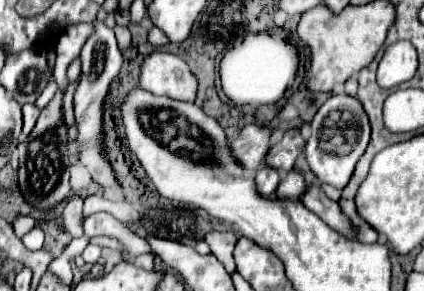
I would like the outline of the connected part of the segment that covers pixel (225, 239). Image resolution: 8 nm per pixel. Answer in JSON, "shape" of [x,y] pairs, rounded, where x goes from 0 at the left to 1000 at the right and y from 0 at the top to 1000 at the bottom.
{"shape":[[[495,797],[486,804],[481,818],[500,859],[505,880],[514,880],[514,893],[528,907],[528,921],[547,942],[557,935],[557,900],[552,900],[552,852],[557,852],[557,832],[561,832],[561,811],[552,797]]]}

